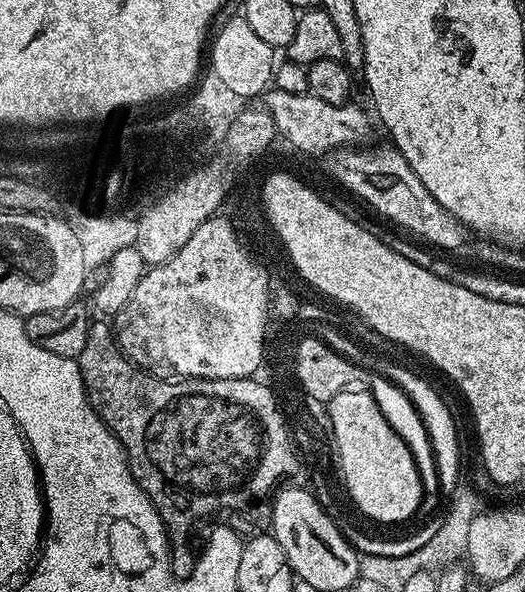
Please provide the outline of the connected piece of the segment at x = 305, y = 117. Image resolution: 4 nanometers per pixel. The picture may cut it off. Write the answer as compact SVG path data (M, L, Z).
M271 88L266 91L265 109L273 116L273 124L280 135L287 137L287 142L303 154L323 154L340 148L355 148L371 134L371 122L359 106L344 104L334 106L317 100L310 92L298 94L283 92Z

